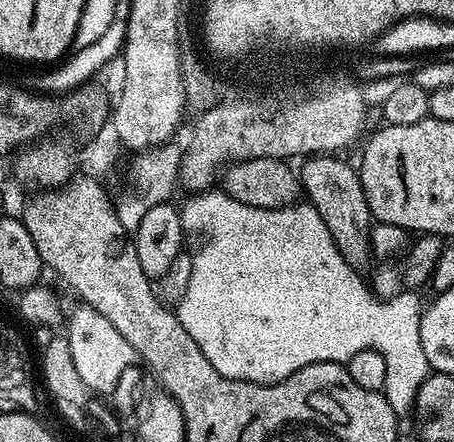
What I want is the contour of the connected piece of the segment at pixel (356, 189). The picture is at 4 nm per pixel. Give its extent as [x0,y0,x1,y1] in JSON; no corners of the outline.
[299,154,375,272]

